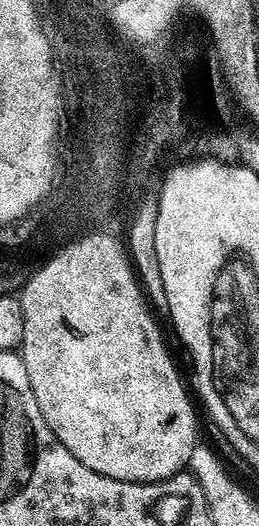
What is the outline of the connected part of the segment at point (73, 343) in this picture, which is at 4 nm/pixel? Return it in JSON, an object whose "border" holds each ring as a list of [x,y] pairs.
{"border":[[[89,232],[84,237],[69,241],[62,248],[60,258],[48,262],[48,270],[36,278],[36,282],[26,283],[19,291],[22,308],[22,357],[26,364],[26,376],[30,376],[30,388],[34,388],[34,400],[38,400],[38,408],[54,436],[69,450],[86,468],[98,472],[107,478],[123,482],[164,482],[168,478],[181,473],[187,467],[194,448],[198,445],[196,438],[196,410],[188,399],[188,390],[164,347],[164,338],[156,327],[157,319],[142,293],[141,283],[134,273],[134,267],[126,253],[125,247],[115,242],[108,234]]]}

